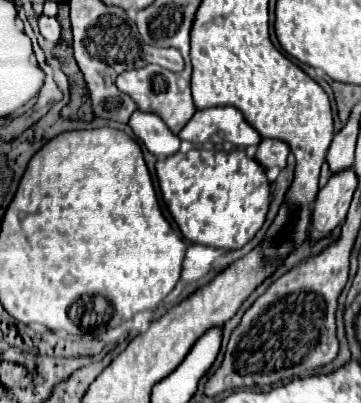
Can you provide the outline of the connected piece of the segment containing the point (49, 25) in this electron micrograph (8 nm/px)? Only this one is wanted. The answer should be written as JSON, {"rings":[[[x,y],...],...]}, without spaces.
{"rings":[[[40,16],[38,18],[38,24],[40,24],[40,34],[52,42],[52,44],[58,44],[60,42],[60,22],[56,18],[48,18],[48,16]]]}

